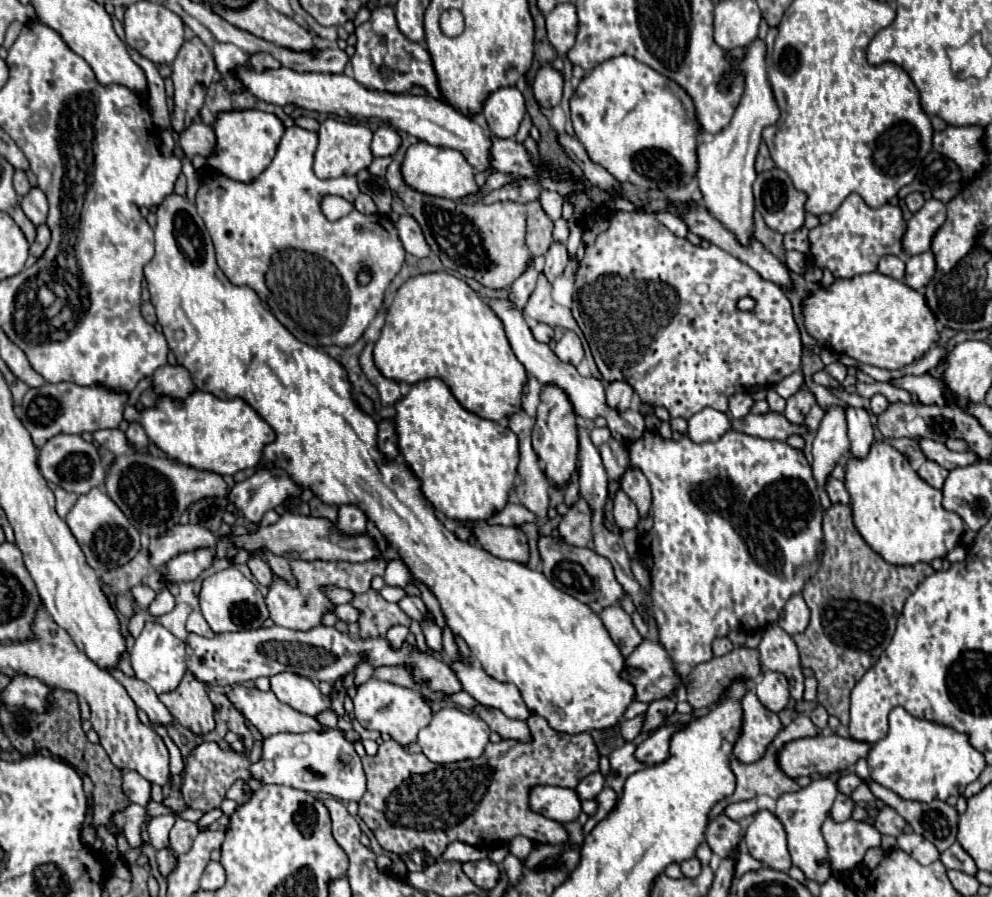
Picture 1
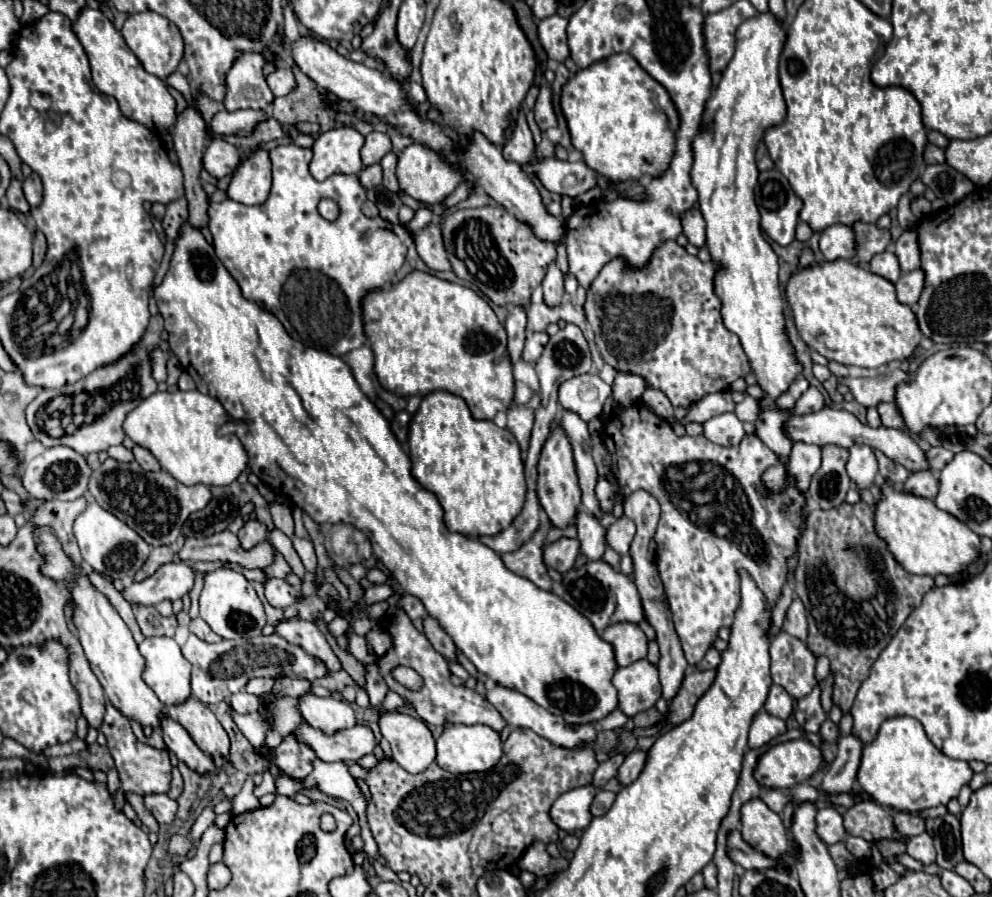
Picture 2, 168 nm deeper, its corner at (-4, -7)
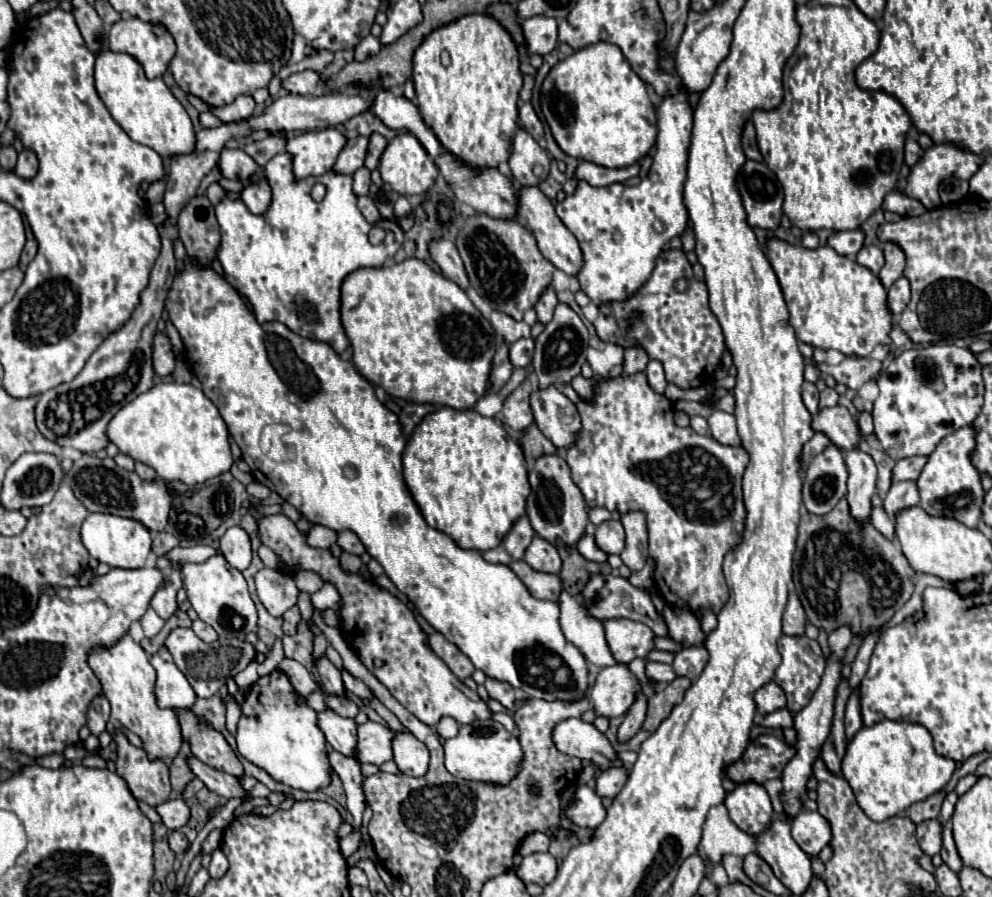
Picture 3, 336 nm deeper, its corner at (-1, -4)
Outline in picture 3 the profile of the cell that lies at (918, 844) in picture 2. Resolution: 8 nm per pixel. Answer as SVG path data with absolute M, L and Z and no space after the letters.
M939 818L937 820L925 820L925 822L917 824L917 840L919 840L919 846L925 854L929 854L929 856L939 854L939 850L943 846L941 828L943 828L943 822Z

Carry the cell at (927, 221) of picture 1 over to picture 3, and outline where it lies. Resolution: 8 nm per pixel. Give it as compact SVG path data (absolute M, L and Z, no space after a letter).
M885 242L883 244L883 254L885 254L885 264L881 268L881 272L877 274L881 284L885 288L889 288L897 278L903 276L903 268L905 268L905 254L901 252L901 248L897 244Z

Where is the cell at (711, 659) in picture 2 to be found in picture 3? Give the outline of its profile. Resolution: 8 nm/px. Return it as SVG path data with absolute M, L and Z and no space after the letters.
M689 646L675 654L673 670L677 676L697 680L697 676L701 676L701 672L703 672L707 660L709 660L709 654L703 646Z

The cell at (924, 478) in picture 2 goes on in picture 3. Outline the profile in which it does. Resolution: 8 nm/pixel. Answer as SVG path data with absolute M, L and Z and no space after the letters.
M907 480L907 482L893 482L891 484L891 490L885 498L885 512L891 520L895 520L895 516L901 512L901 510L907 510L911 506L917 506L919 504L919 492L917 492L917 486L915 482Z

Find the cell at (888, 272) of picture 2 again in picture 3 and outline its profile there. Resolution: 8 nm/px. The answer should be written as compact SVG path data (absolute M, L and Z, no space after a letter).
M863 246L859 252L857 252L857 264L869 268L871 272L879 272L881 266L885 264L885 258L883 258L883 252L879 246Z

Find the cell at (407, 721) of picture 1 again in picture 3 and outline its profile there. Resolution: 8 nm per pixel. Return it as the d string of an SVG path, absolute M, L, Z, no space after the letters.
M397 734L393 740L395 764L407 776L425 776L429 770L429 750L413 734Z

